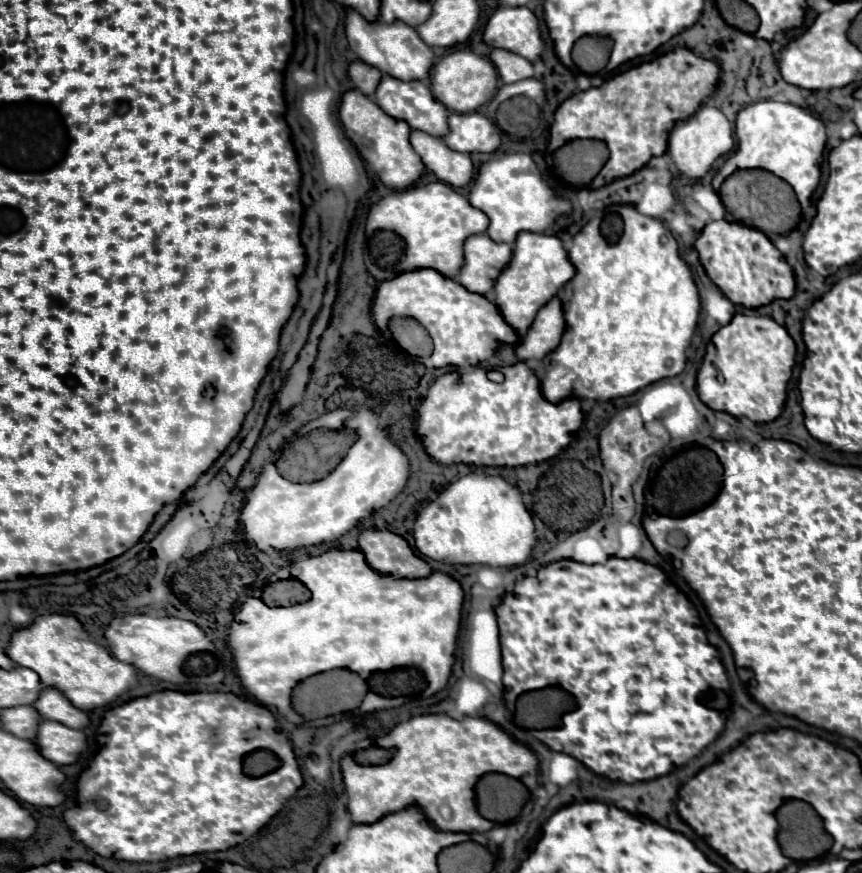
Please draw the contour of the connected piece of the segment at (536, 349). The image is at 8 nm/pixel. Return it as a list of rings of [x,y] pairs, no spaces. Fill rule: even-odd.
[[[554,297],[550,303],[546,303],[538,311],[528,333],[514,347],[516,357],[520,361],[546,357],[548,353],[552,353],[558,347],[564,327],[566,327],[566,323],[564,323],[564,315],[562,315],[562,303],[558,297]]]

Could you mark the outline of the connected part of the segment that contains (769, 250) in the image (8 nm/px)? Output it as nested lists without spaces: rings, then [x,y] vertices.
[[[712,221],[704,227],[694,247],[698,249],[700,261],[710,279],[734,305],[756,309],[772,303],[774,299],[790,299],[796,291],[794,269],[786,263],[774,243],[754,227],[730,221]]]

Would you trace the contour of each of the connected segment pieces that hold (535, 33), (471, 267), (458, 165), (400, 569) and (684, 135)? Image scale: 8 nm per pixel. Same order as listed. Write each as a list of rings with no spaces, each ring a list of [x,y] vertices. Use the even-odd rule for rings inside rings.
[[[498,7],[484,29],[484,41],[490,47],[502,47],[532,63],[544,51],[538,19],[528,7]]]
[[[486,233],[472,235],[464,243],[466,263],[458,275],[458,283],[462,283],[470,293],[486,295],[494,289],[498,275],[512,259],[512,245],[496,243]]]
[[[412,131],[410,143],[414,151],[422,157],[428,171],[432,171],[440,181],[452,187],[468,187],[474,177],[474,165],[470,155],[452,151],[438,137],[424,131]]]
[[[362,531],[358,543],[368,565],[384,575],[420,579],[432,573],[432,567],[410,549],[408,541],[392,531]]]
[[[704,103],[690,119],[676,123],[668,139],[668,153],[672,161],[690,179],[702,179],[712,169],[714,161],[728,153],[732,147],[734,147],[732,125],[724,117],[724,113],[716,109],[712,103]]]

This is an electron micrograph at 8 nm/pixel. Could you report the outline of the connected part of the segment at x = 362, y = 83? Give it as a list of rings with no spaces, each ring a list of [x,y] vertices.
[[[354,61],[350,65],[350,69],[348,69],[348,75],[354,81],[356,89],[360,93],[364,93],[366,97],[372,97],[376,93],[376,87],[378,87],[378,83],[382,79],[382,73],[378,69],[374,69],[374,67],[370,67],[370,65],[362,63],[362,61]]]

